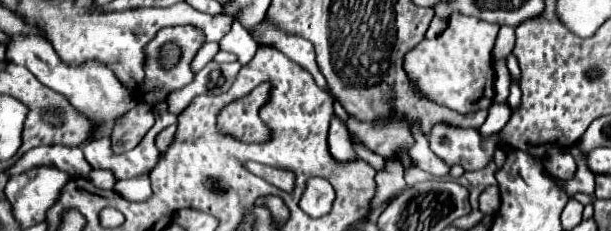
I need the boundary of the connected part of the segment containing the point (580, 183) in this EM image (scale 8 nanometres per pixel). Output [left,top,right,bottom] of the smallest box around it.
[545,146,593,196]

